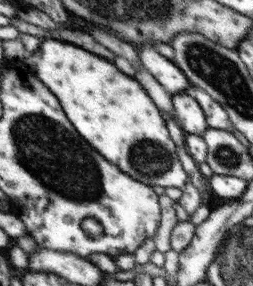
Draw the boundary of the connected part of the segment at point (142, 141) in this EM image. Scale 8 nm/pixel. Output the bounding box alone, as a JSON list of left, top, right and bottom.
[25,38,187,188]

